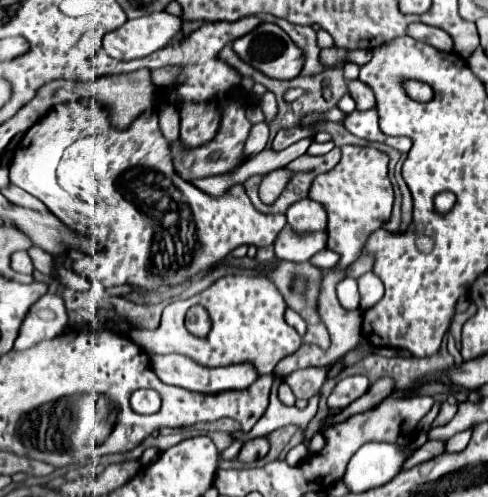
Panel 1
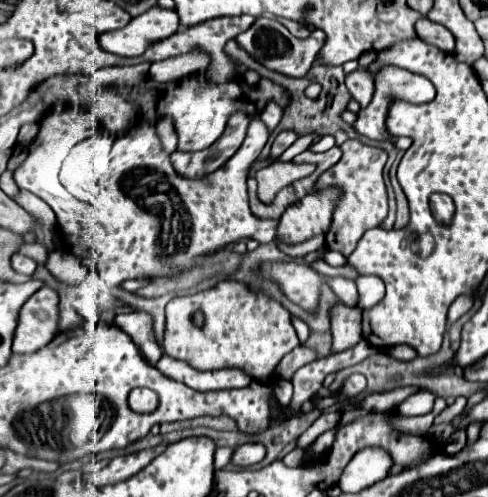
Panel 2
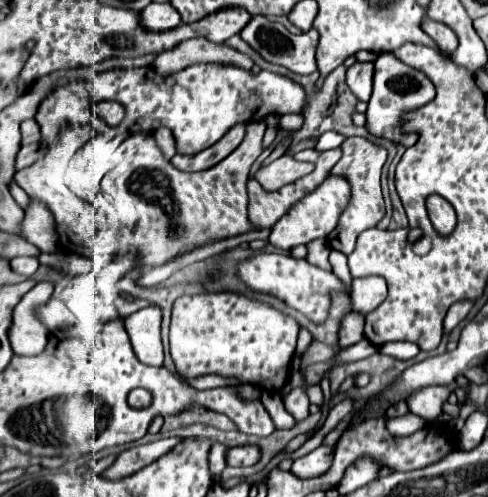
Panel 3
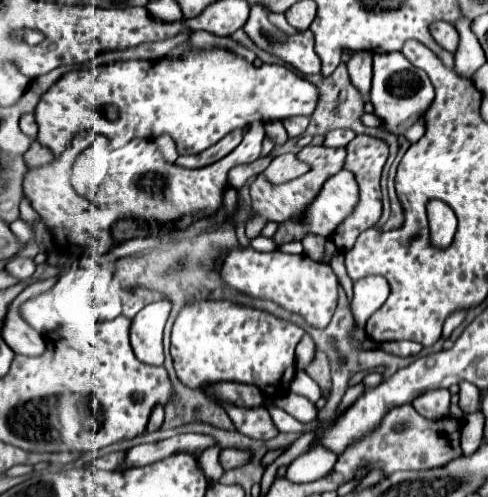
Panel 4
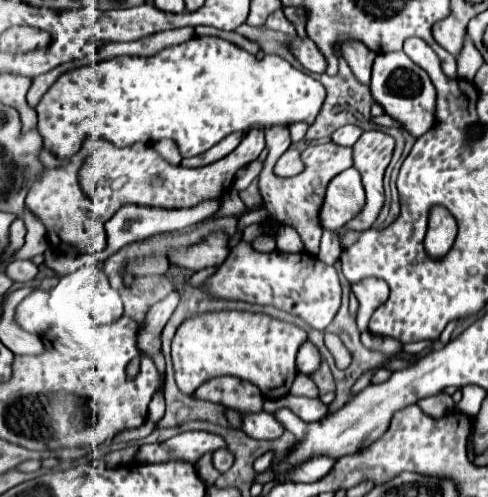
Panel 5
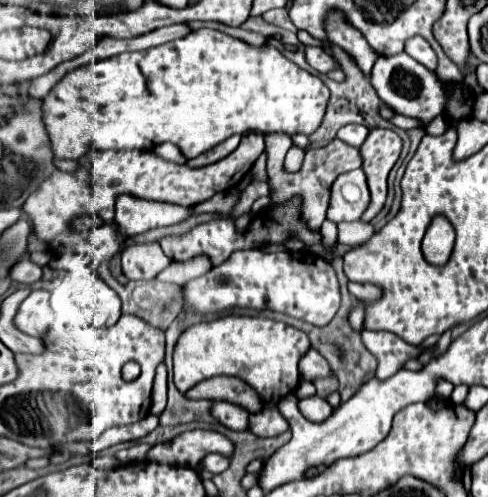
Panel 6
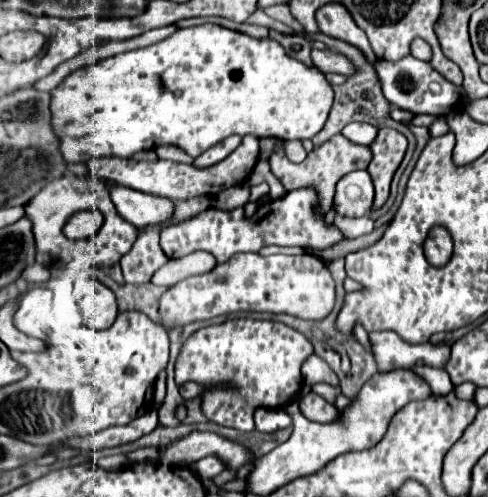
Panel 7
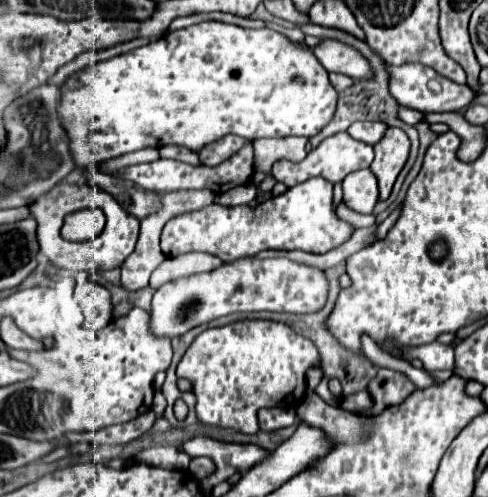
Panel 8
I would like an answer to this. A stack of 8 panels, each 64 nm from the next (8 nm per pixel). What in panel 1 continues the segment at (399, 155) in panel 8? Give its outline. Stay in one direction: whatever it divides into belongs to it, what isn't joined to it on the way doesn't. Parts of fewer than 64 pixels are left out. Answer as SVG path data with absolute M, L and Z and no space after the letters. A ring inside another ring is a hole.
M342 146L342 160L332 170L316 176L308 198L326 206L328 248L340 254L338 268L346 268L358 258L366 236L390 218L394 192L388 180L388 156L370 146Z

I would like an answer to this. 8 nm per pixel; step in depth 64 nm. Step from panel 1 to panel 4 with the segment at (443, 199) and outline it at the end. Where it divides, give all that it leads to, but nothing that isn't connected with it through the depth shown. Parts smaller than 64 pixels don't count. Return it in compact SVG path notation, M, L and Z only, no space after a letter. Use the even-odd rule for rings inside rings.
M442 200L428 202L428 222L430 222L430 244L434 248L446 248L456 234L456 216L448 204Z

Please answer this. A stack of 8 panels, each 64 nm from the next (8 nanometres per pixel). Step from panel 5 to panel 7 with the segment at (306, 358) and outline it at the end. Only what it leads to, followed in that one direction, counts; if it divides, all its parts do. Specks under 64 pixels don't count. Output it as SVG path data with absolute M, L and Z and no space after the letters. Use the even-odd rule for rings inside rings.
M310 356L304 362L301 372L303 382L310 387L319 382L328 382L330 386L338 386L336 374L328 366L324 366L324 362L320 358L316 358L316 356Z

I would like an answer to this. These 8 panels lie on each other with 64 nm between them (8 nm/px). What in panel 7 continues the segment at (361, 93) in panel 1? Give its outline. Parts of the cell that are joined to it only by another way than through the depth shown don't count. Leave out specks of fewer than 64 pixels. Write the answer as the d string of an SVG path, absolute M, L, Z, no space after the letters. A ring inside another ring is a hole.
M330 2L330 4L324 4L322 8L318 8L316 22L324 34L348 40L350 44L356 44L362 52L366 52L366 56L370 60L376 58L376 56L372 56L372 48L368 44L368 38L364 36L364 32L360 32L360 28L352 20L350 12L342 4Z

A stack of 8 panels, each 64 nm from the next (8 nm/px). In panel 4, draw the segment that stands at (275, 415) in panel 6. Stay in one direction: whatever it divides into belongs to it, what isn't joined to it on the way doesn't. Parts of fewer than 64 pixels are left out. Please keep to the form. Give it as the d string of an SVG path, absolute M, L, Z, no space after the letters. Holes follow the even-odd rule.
M232 404L222 406L226 408L238 432L256 440L270 440L272 436L278 436L278 428L272 424L272 418L264 406L262 408L238 408Z

